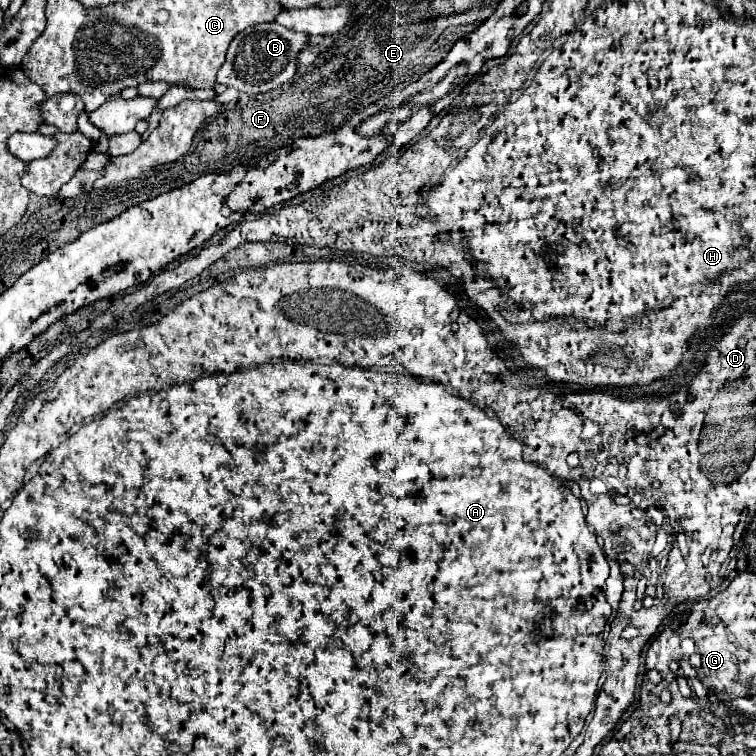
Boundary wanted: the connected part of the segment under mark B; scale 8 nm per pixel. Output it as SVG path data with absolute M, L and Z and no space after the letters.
M261 23L237 33L227 49L225 63L217 71L217 83L233 87L241 93L255 95L277 89L295 75L297 53L307 45L309 37L277 23Z

